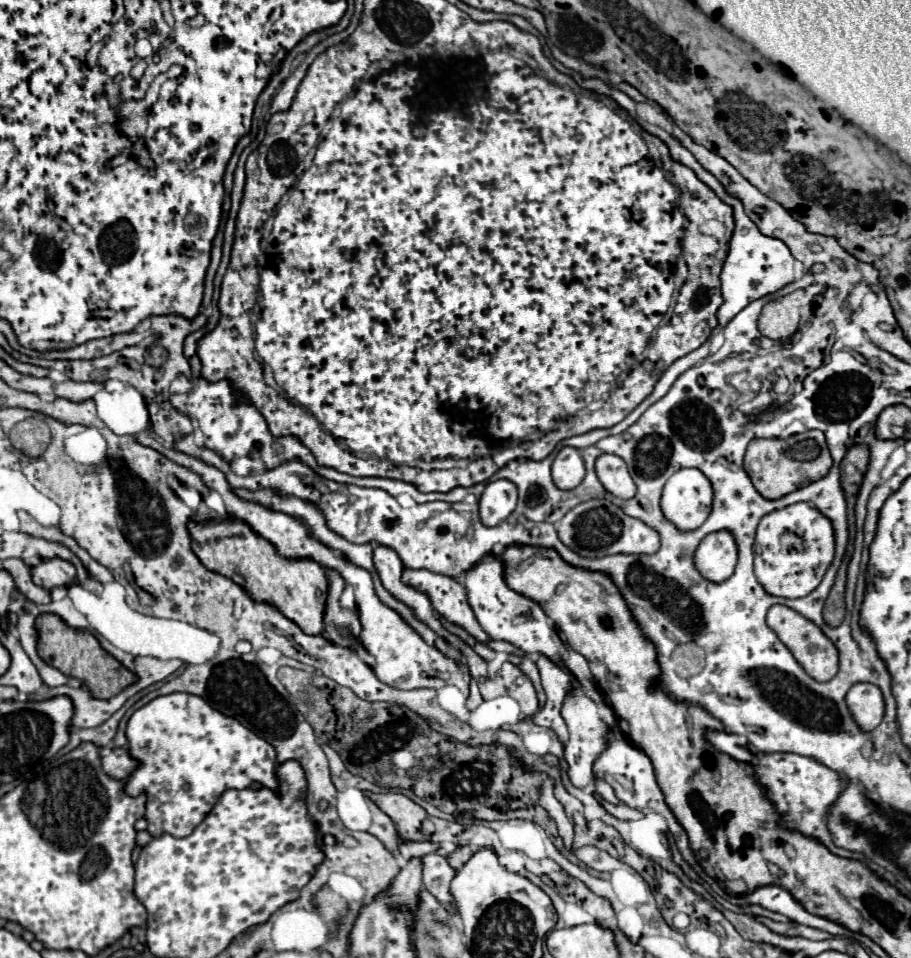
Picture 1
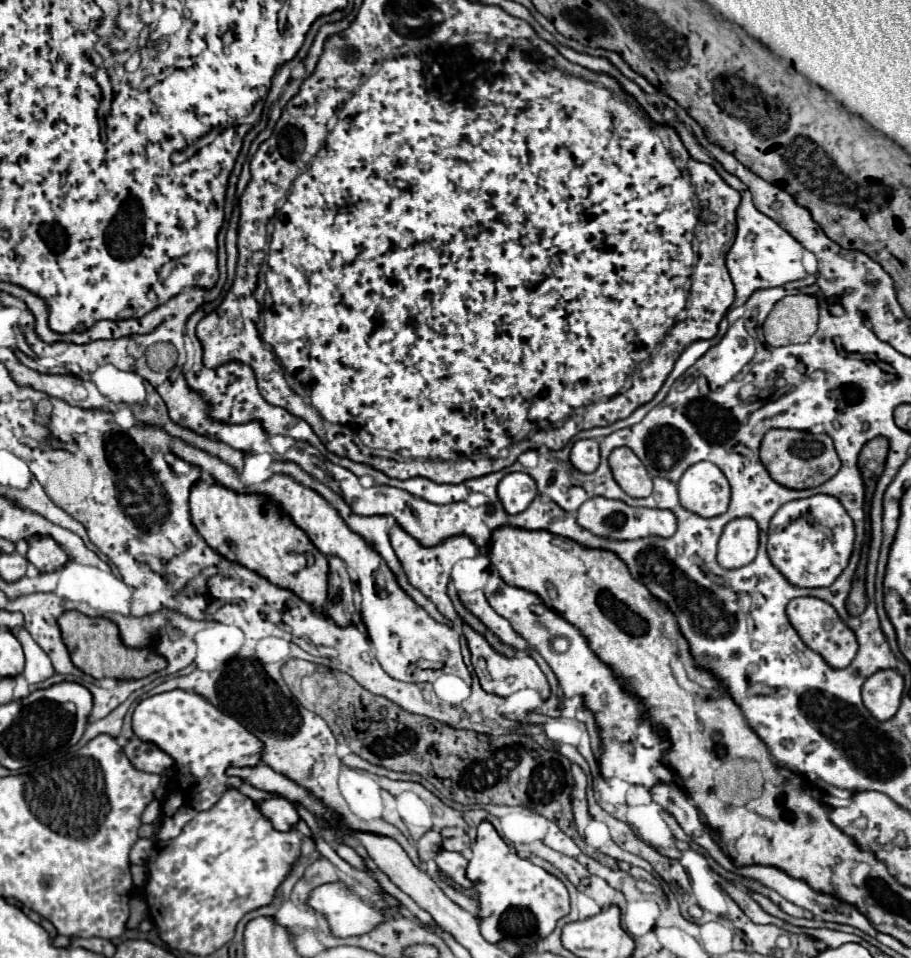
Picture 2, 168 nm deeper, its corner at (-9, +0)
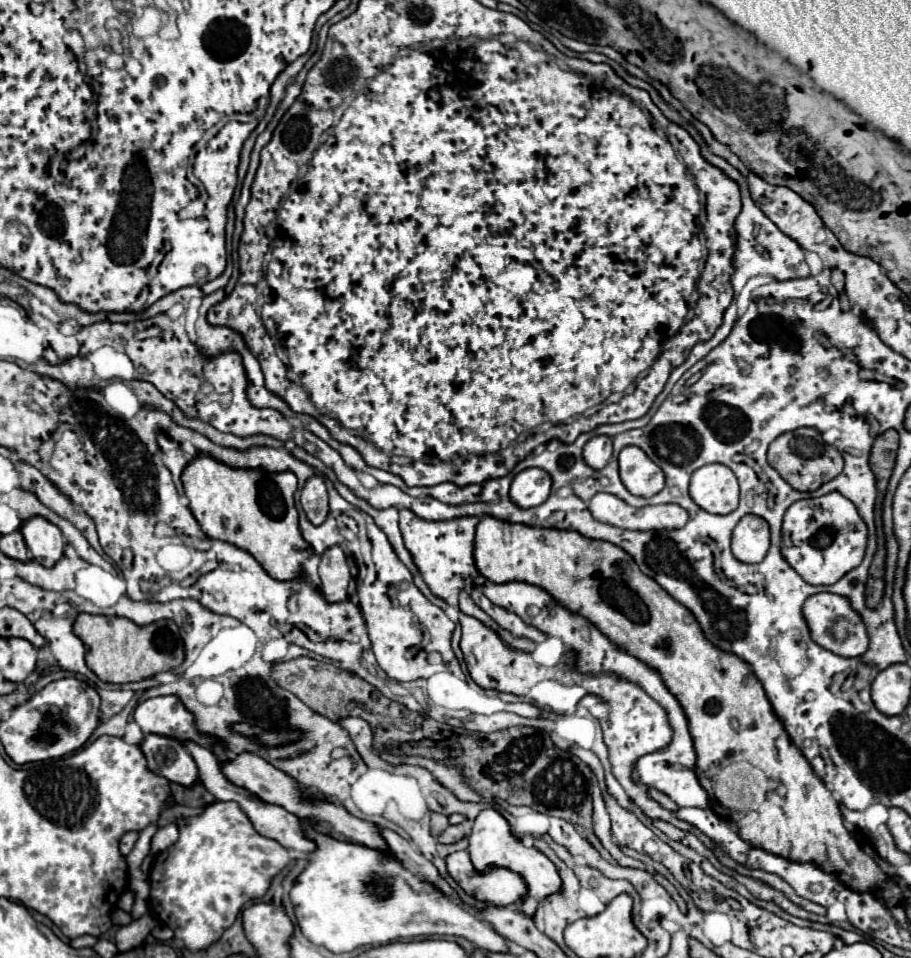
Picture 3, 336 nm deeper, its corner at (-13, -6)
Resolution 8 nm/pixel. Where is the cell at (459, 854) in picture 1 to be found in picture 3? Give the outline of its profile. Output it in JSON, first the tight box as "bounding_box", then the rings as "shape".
{"bounding_box":[437,821,471,845],"shape":[[[465,821],[465,823],[461,823],[461,825],[447,827],[437,841],[443,843],[443,845],[453,845],[453,843],[461,841],[463,837],[469,837],[469,833],[471,833],[471,821]]]}

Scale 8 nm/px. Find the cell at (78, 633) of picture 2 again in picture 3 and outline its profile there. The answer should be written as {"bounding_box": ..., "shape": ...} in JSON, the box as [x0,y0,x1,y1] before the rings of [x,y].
{"bounding_box":[73,613,183,683],"shape":[[[79,613],[73,623],[73,633],[85,645],[87,667],[105,683],[143,681],[157,673],[173,671],[183,663],[183,641],[179,637],[179,627],[167,619],[147,627],[137,627],[125,617]]]}

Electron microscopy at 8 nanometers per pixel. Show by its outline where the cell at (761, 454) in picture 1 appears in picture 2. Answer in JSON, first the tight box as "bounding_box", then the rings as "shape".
{"bounding_box":[761,429,841,489],"shape":[[[771,429],[761,441],[761,461],[767,467],[769,475],[789,489],[817,487],[831,479],[841,467],[833,439],[829,435],[813,435],[811,431],[797,429]]]}

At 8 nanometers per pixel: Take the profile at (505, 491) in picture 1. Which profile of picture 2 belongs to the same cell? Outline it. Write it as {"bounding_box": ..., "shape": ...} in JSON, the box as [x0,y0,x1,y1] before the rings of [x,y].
{"bounding_box":[499,473,537,515],"shape":[[[509,473],[499,483],[499,499],[507,513],[515,515],[529,507],[529,503],[537,497],[537,485],[527,473]]]}

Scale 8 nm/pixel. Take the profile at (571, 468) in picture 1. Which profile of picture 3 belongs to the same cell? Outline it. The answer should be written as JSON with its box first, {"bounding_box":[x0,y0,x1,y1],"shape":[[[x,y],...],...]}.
{"bounding_box":[583,437,613,469],"shape":[[[593,437],[583,447],[585,465],[589,465],[591,469],[603,469],[609,463],[611,453],[613,453],[611,437]]]}

